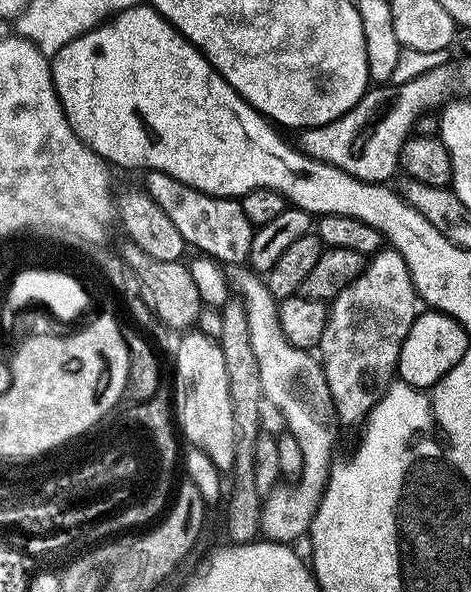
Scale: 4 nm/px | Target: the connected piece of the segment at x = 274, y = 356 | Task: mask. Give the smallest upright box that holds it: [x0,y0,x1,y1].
[229,265,341,544]

